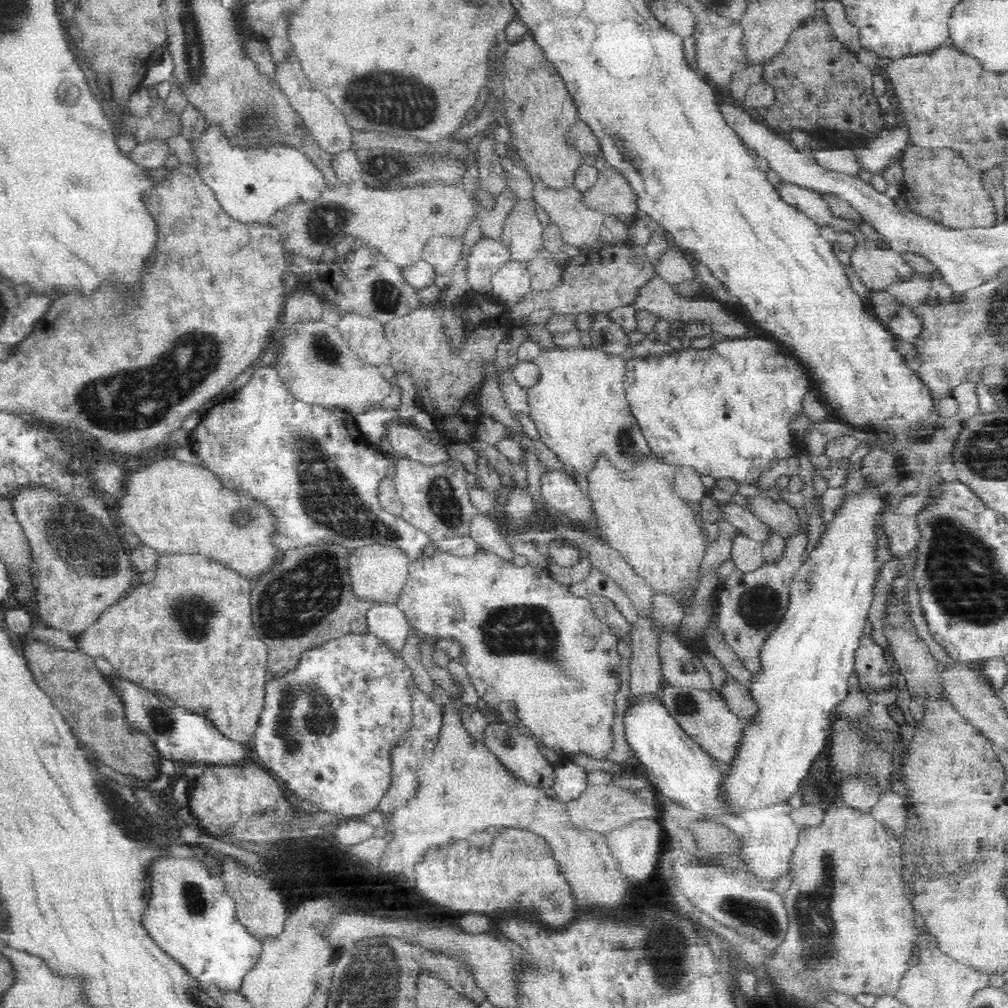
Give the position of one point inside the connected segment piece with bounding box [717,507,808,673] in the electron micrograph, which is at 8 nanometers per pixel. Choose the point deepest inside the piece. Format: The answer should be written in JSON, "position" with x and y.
{"position":[751,604]}

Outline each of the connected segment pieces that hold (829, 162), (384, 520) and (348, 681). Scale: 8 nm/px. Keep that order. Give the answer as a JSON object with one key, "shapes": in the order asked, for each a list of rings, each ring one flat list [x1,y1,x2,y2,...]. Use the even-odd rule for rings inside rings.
{"shapes":[[[844,146,842,148,831,148,827,150,820,150,812,154,816,158,817,163,825,169,841,172,847,175,857,176,864,165,860,163,858,155,854,153,854,148]],[[256,365,256,370,253,372,248,384,226,396,221,403,216,403,209,408,206,407,205,413,201,416,200,424,189,433,189,436,189,446,192,447,192,452,196,454,196,458,202,462,203,466,208,466,208,470,216,472,220,476,220,480,224,484,228,484,228,488,250,490,256,496,256,499,262,500,262,503,266,503,272,509,272,512,278,515,280,524,278,524,278,532,276,532,274,541,280,553,291,548,308,546,318,541,334,541,352,549,371,544,388,544,402,548,403,551,406,551,408,558,414,560,420,558,420,556,424,556,424,548,432,541,424,531,405,521,401,516,386,512,379,503,377,497,378,481,384,475,392,475,394,477,395,467,393,466,393,456,381,448,370,448,366,444,364,437,356,426,354,415,343,411,340,407,326,407,298,400,281,383,276,369,271,366,262,367]],[[370,632,368,636,356,636,355,634,342,636,342,638,328,640,323,643,320,648,310,648,302,655,298,668,294,672,288,672,285,676,269,677,266,687,267,696,263,712,260,714,258,728,253,734,255,746,254,750,258,755,262,765,267,770,276,772,278,778,282,778,286,782,286,786,292,790,293,794,299,800,306,800,315,804,316,810,324,811,324,814,334,814,334,816,343,816,344,819,348,818,363,818,368,812,375,810,380,797,388,788,388,772,390,772,390,746,396,744,396,736,400,736,410,722,410,708,412,708,412,697,408,691,408,685,414,683,412,671,406,667,399,652,392,652,391,650,384,649,379,640]]]}

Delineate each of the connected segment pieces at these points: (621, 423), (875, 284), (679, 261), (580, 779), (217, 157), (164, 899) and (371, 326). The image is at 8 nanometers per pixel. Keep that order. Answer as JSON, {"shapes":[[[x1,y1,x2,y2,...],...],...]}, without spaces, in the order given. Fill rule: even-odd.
{"shapes":[[[582,344,568,347,553,347,551,350,545,349,541,352,540,356,534,360,537,368,539,369,538,382,527,389,528,399,528,414,537,426,539,432,539,439,556,455,556,458,562,464,563,471,571,476,573,481,585,492,588,487,588,474,596,468,596,460,602,458,602,455,608,459,616,470,619,470,622,474,628,475,628,472,632,472,636,468,638,462,654,456,652,447,648,444,646,437,644,437,641,426,639,425,638,419,632,414,625,390,624,390,624,377,626,372,626,356,612,356,607,353,601,352,596,348,586,348]],[[866,238,857,239,857,244,850,253,849,259,850,269,860,277,861,283,869,292,885,291,888,286,895,283,908,283,918,274,912,265,908,265,908,262,902,257,902,253,895,252,891,248,881,247]],[[675,247,669,249,655,266,657,276,676,286,680,282,697,278,694,272,694,262,686,252]],[[568,759,555,765,554,776,554,797,565,803,580,798,588,785,587,772]],[[217,127,206,128,202,136,191,142,204,183,215,192,224,210,245,224,256,220,268,224,280,209,297,202,315,201,327,188,321,169,295,148,281,144,252,150,234,148]],[[164,855,153,858,143,870,149,885,149,897,141,914,141,921,150,938,164,951,178,959,186,971,196,977,200,989,205,990,213,984,222,991,239,990,242,977,252,970,261,953,261,946,255,938,246,932,246,928,237,916,237,906,232,895,226,891,222,876,214,876,206,862,195,856,174,858]],[[346,313,337,329,360,360,375,367,389,362,392,346,385,335,385,325,379,320,358,313]]]}

